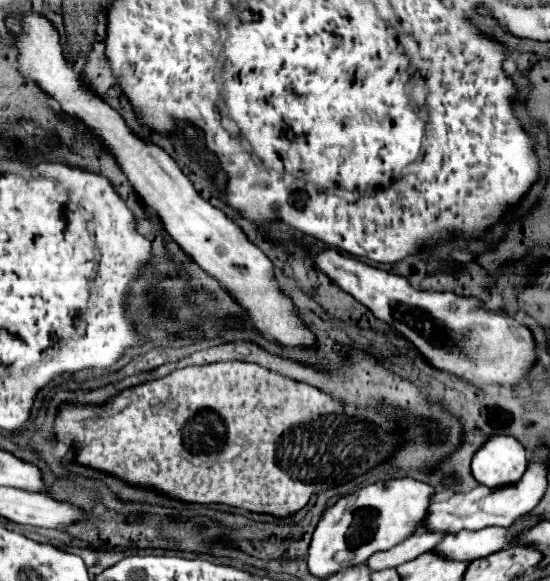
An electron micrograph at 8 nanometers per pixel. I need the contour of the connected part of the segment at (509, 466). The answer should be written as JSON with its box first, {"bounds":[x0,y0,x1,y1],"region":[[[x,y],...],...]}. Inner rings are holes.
{"bounds":[472,437,528,487],"region":[[[490,437],[472,457],[472,475],[486,487],[516,483],[528,465],[526,449],[516,437]]]}

